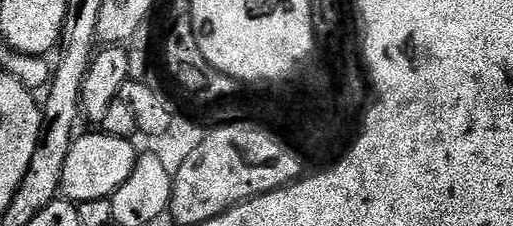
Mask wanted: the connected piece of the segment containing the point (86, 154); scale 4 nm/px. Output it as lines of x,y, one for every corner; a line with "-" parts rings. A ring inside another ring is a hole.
104,132
74,137
71,152
67,152
67,164
63,164
60,193
64,201
71,203
87,200
112,199
113,194
131,176
139,157
139,150
127,138
116,138

